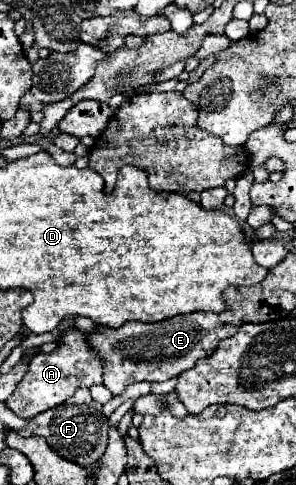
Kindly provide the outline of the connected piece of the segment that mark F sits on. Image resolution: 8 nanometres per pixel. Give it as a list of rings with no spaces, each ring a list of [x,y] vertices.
[[[78,389],[68,401],[62,405],[48,409],[32,419],[24,421],[24,427],[18,429],[20,437],[30,437],[30,435],[42,435],[46,443],[56,451],[60,457],[68,461],[76,461],[82,467],[90,467],[94,461],[98,461],[106,449],[106,439],[108,439],[108,419],[102,413],[102,405],[96,403],[90,397],[88,389]]]

